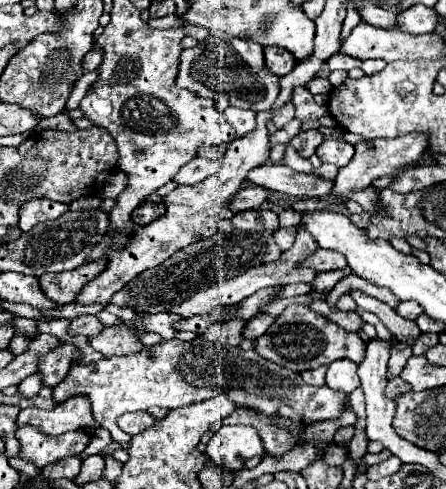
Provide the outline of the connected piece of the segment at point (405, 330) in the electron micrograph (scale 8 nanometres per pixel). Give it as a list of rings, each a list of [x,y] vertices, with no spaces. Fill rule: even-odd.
[[[352,291],[350,295],[354,297],[354,301],[356,301],[358,307],[374,313],[374,315],[388,327],[388,331],[390,331],[400,343],[406,343],[406,345],[414,347],[414,343],[416,343],[418,337],[420,337],[420,329],[416,327],[414,321],[408,321],[408,319],[400,317],[390,305],[386,305],[386,303],[374,299],[374,297],[370,297],[370,295],[364,295],[364,293],[360,293],[360,291]]]

